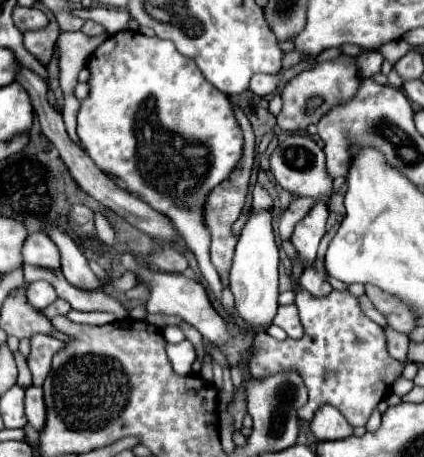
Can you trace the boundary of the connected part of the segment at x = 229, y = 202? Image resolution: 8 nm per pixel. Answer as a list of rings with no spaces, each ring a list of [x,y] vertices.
[[[233,104],[233,112],[235,118],[243,130],[243,156],[241,162],[237,164],[237,170],[233,170],[233,174],[229,174],[229,178],[225,182],[221,182],[221,186],[215,186],[215,190],[211,190],[211,194],[207,196],[207,204],[205,204],[205,224],[211,232],[211,262],[217,268],[223,284],[227,286],[227,276],[229,276],[229,268],[231,268],[231,258],[233,258],[233,250],[237,244],[237,238],[231,232],[233,222],[239,218],[245,200],[247,200],[247,186],[249,186],[249,174],[251,174],[251,166],[255,160],[255,134],[251,130],[251,124],[247,120],[247,116],[243,114],[241,108],[237,108],[237,104]]]

